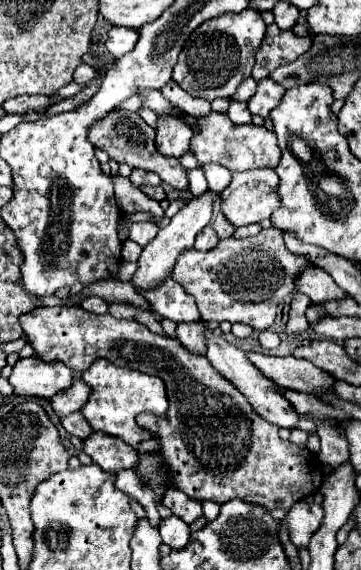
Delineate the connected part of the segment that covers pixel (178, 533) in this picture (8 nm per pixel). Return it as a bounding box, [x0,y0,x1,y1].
[159,516,191,550]

